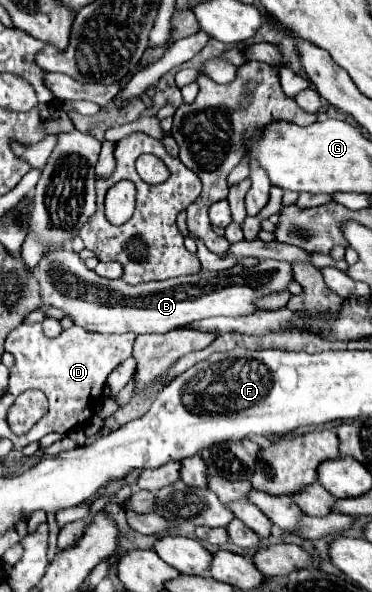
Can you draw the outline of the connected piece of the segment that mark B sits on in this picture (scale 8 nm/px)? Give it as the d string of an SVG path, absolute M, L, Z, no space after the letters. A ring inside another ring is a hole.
M71 249L53 251L37 265L37 281L41 285L43 301L51 307L63 309L75 325L95 333L167 333L185 327L205 317L239 317L255 309L255 301L273 291L287 289L291 281L291 265L287 261L265 259L253 269L235 265L227 271L201 271L195 275L181 275L165 281L147 281L129 285L123 279L103 279L89 271L77 253Z

